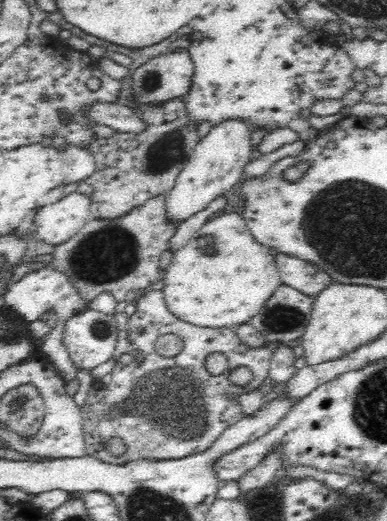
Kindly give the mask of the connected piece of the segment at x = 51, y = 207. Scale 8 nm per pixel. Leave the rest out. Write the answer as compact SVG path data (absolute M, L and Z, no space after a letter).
M86 193L62 194L37 211L36 233L46 243L58 245L74 237L91 217L92 198Z

